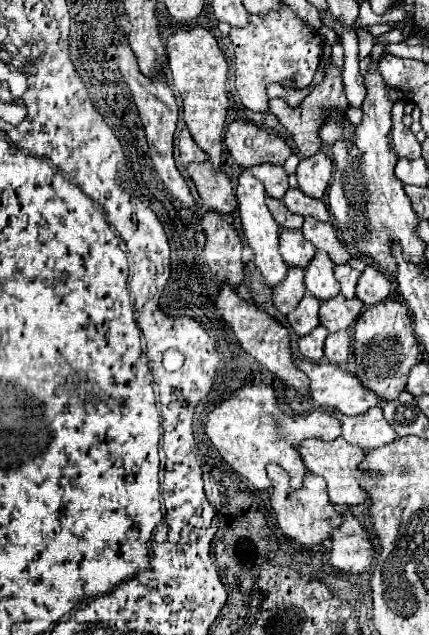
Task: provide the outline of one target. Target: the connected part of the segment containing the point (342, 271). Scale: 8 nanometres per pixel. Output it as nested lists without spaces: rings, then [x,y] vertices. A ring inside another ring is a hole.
[[[337,265],[335,267],[335,279],[341,283],[341,293],[347,297],[347,299],[353,299],[355,297],[355,285],[357,285],[357,279],[359,279],[359,271],[351,269],[349,265]]]

